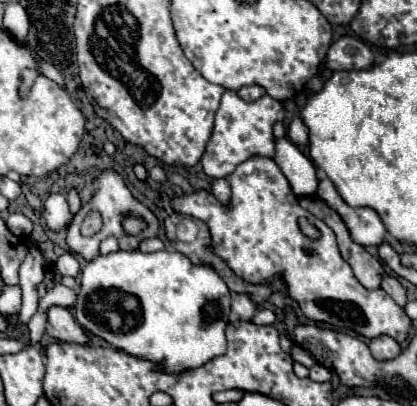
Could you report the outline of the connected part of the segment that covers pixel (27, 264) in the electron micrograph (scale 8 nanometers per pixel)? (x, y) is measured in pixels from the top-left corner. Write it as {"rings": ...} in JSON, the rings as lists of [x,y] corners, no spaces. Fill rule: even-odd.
{"rings":[[[32,248],[32,252],[24,258],[20,266],[20,288],[22,288],[22,308],[18,312],[16,326],[26,326],[30,318],[38,310],[38,284],[44,278],[44,266],[42,266],[42,254],[38,248]]]}

